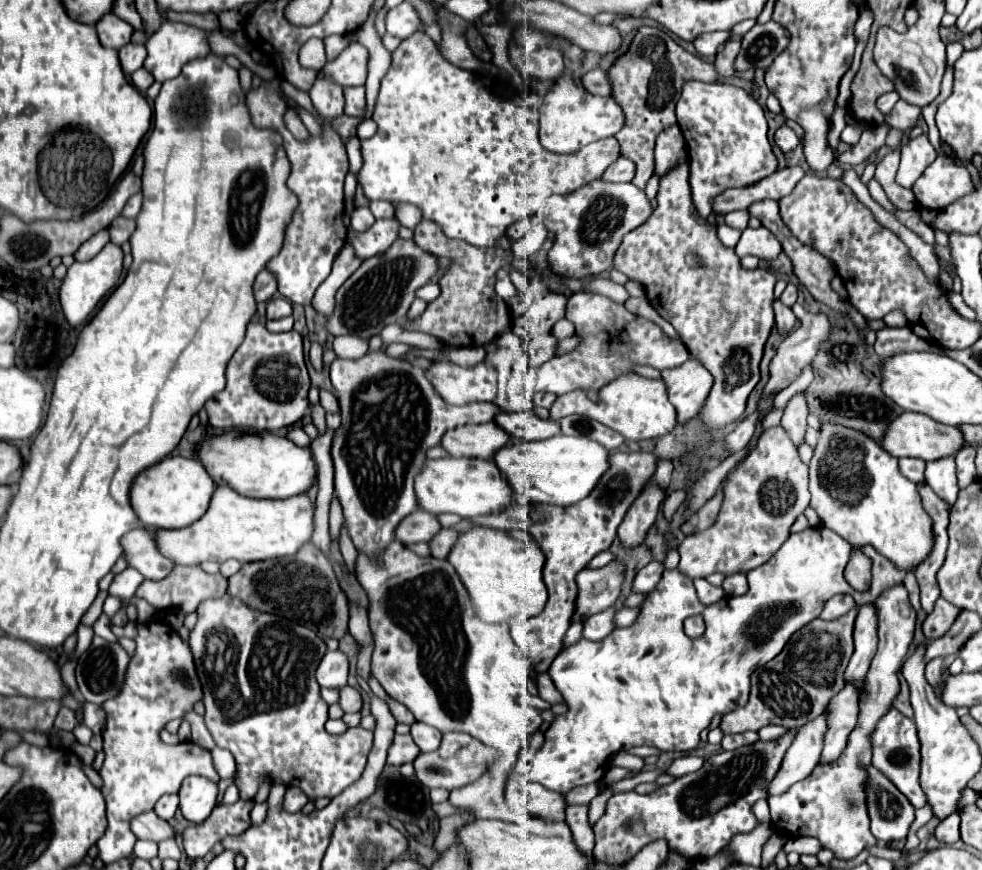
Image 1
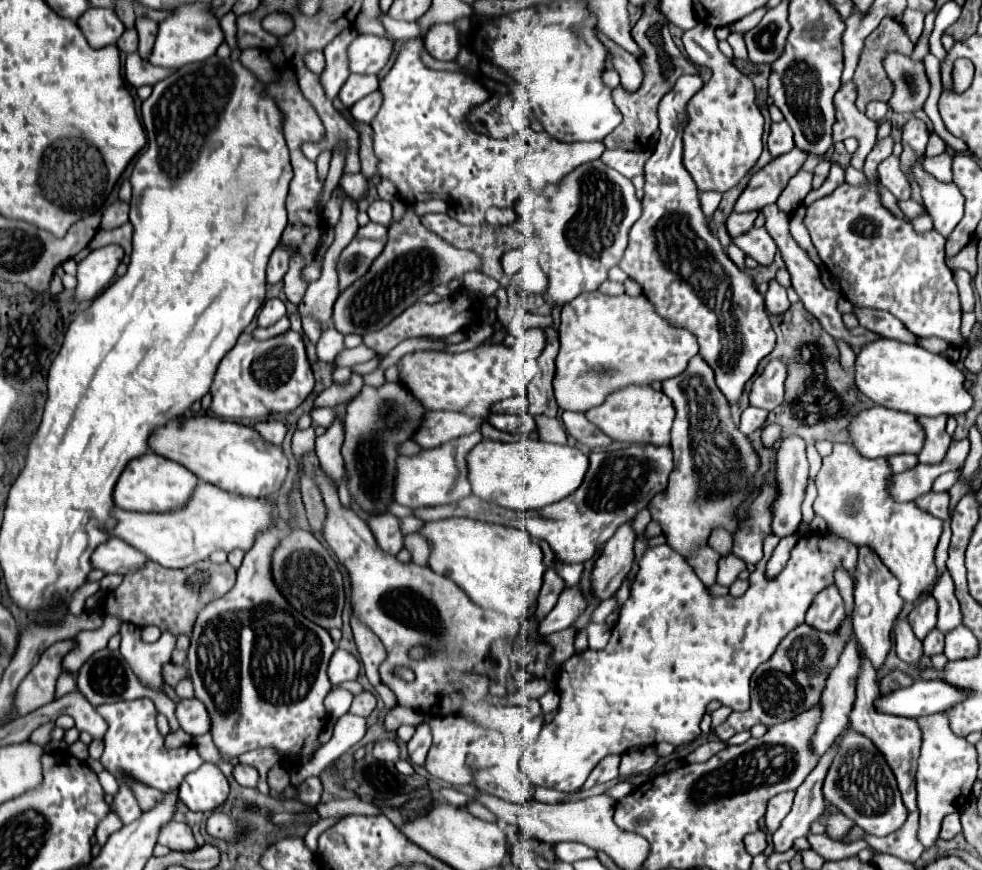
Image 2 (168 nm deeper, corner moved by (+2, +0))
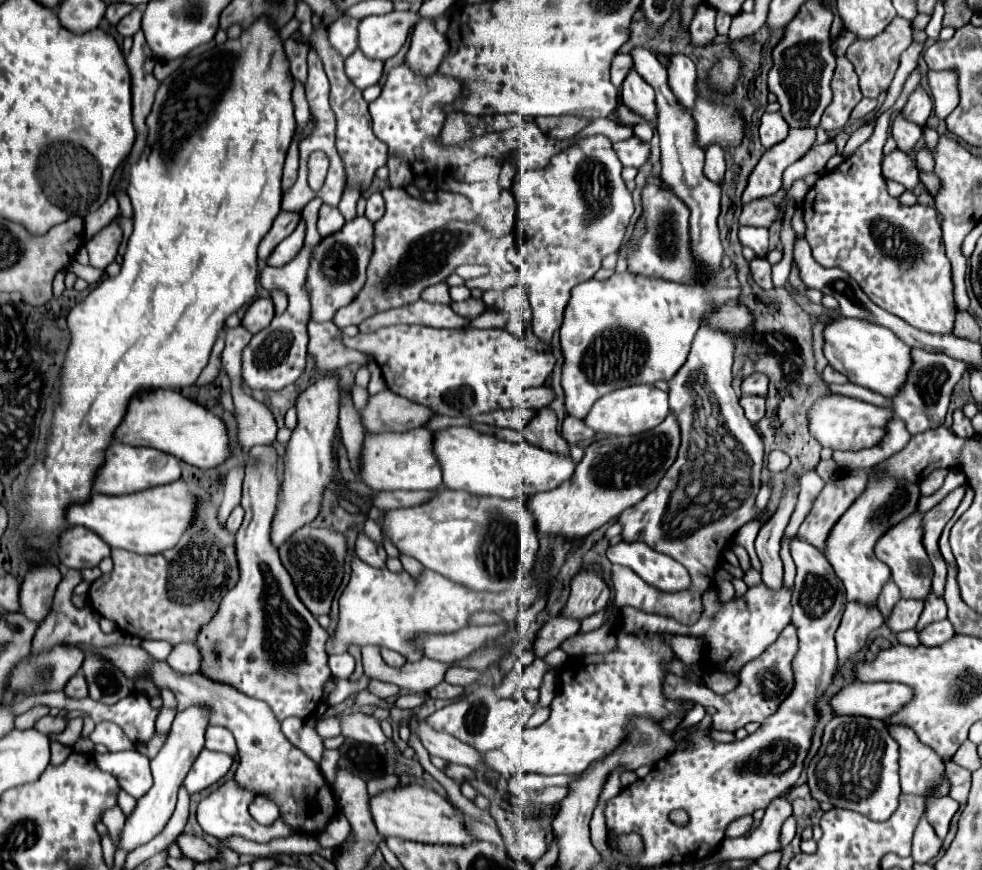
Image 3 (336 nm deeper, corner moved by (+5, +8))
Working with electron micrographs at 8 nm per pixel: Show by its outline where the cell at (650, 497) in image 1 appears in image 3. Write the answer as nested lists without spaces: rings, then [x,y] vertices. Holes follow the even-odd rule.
[[[591,568],[579,572],[571,580],[571,594],[565,604],[565,608],[559,612],[559,616],[565,618],[577,618],[583,620],[591,614],[601,612],[611,600],[611,590],[603,582],[601,568]]]

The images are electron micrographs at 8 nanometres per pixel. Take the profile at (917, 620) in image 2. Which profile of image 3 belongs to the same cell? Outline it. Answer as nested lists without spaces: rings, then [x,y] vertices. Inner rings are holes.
[[[899,600],[885,622],[891,632],[903,632],[915,628],[919,614],[923,610],[923,600]]]

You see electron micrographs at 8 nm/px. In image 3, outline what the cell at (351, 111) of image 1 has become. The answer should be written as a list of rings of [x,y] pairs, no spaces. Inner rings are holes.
[[[359,48],[345,58],[345,72],[349,80],[359,88],[365,90],[373,86],[383,76],[383,60],[369,60]]]

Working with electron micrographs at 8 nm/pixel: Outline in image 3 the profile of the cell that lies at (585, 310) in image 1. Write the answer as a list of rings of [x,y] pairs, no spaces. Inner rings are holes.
[[[633,272],[613,274],[603,282],[587,280],[575,286],[565,310],[563,326],[559,330],[561,348],[565,356],[561,386],[565,390],[565,408],[569,416],[583,420],[591,410],[591,406],[597,402],[597,398],[605,396],[607,392],[633,386],[633,384],[655,384],[659,380],[669,382],[687,360],[703,310],[712,303],[722,305],[736,300],[739,294],[739,287],[703,289],[691,284],[661,280],[661,278],[637,276]]]

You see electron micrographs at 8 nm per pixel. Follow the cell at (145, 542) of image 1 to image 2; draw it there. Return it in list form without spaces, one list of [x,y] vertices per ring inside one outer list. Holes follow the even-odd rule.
[[[110,538],[108,542],[100,544],[96,552],[92,554],[92,564],[94,568],[104,570],[106,574],[126,574],[126,572],[136,572],[144,568],[148,558],[132,548],[128,542],[120,538]]]

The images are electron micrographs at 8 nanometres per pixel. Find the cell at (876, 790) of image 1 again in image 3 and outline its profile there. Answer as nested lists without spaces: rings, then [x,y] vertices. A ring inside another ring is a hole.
[[[835,716],[825,724],[821,736],[821,748],[807,766],[807,784],[811,796],[817,802],[829,802],[837,808],[855,810],[871,820],[887,820],[899,802],[899,744],[891,738],[885,720],[873,720],[865,716]]]

